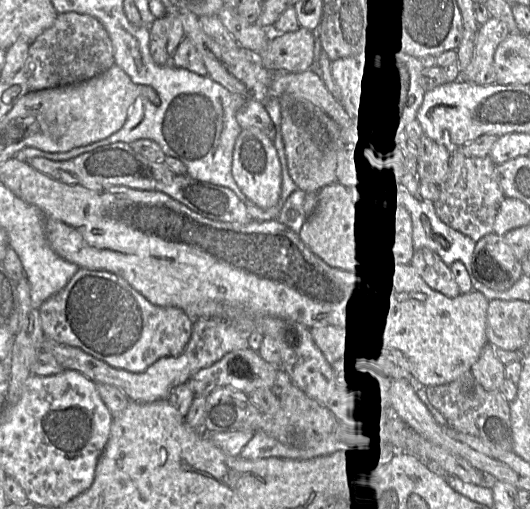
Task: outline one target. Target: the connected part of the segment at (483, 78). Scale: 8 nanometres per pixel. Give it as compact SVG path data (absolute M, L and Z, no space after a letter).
M490 17L487 22L480 25L471 62L466 70L459 72L459 79L477 85L496 84L494 53L510 33L508 26L495 17Z

